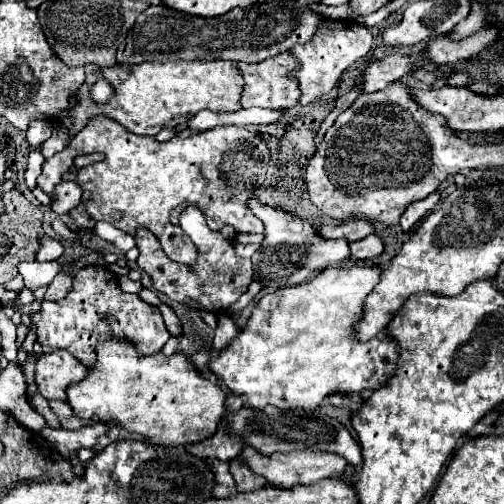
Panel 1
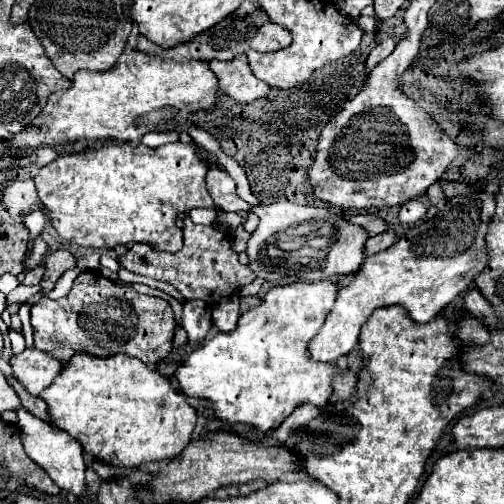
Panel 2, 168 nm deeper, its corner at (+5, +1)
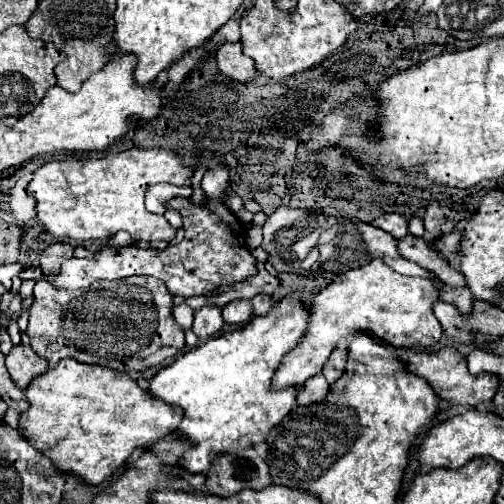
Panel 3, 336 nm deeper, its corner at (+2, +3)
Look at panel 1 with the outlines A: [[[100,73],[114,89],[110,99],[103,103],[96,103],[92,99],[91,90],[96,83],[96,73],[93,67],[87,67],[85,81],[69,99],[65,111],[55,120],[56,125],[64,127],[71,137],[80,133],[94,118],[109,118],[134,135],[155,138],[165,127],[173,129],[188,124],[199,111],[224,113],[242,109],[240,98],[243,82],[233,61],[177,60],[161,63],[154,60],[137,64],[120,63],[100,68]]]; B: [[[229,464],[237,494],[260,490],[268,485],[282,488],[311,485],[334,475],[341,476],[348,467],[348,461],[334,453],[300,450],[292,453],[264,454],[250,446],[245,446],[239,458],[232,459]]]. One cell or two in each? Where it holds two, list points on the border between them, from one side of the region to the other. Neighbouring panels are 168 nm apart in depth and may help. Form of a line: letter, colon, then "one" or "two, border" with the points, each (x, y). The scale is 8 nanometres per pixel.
A: one
B: two, border (239, 458), (244, 465), (254, 473), (259, 474), (269, 484)

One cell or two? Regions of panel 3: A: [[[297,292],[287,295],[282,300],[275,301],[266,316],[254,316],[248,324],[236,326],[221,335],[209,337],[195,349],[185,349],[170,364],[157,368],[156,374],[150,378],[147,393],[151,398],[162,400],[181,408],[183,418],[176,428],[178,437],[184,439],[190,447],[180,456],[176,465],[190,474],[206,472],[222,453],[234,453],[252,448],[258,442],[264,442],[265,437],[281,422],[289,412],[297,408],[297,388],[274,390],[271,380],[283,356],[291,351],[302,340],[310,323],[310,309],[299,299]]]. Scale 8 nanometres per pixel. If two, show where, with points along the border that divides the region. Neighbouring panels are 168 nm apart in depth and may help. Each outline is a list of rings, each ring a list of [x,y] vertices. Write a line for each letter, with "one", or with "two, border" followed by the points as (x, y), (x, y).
A: one

